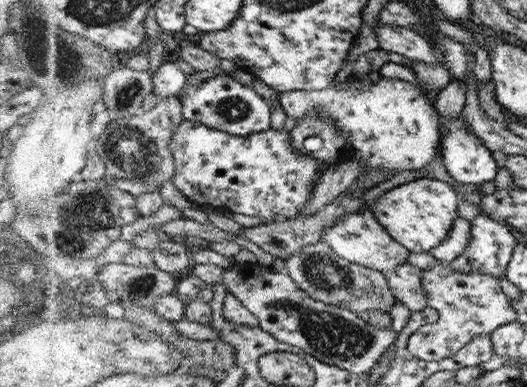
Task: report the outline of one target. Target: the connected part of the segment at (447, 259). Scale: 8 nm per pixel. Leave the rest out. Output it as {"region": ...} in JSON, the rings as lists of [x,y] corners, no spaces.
{"region":[[[458,217],[456,218],[455,225],[452,226],[451,233],[448,234],[446,240],[444,240],[442,244],[429,250],[429,253],[443,263],[450,263],[466,252],[471,237],[472,224],[470,220]]]}

